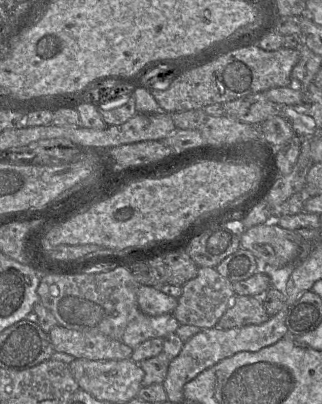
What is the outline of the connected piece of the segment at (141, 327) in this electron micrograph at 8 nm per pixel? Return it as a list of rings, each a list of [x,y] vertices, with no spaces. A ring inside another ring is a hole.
[[[140,311],[128,323],[122,342],[135,349],[148,339],[164,338],[175,333],[179,326],[179,321],[172,314],[149,316]]]

